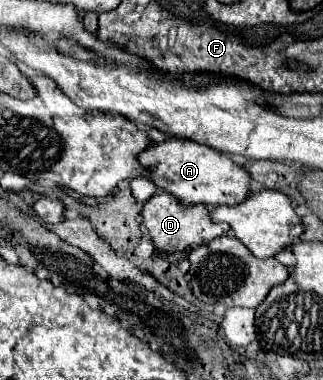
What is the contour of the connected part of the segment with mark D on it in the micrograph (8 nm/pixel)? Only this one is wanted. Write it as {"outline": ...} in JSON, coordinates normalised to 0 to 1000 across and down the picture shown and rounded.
{"outline":[[[474,511],[437,553],[437,589],[455,600],[480,653],[492,663],[567,663],[579,653],[604,653],[622,642],[641,642],[678,621],[697,621],[709,611],[709,589],[666,589],[647,574],[647,553],[635,542],[560,542],[554,532],[536,532],[517,511]]]}

